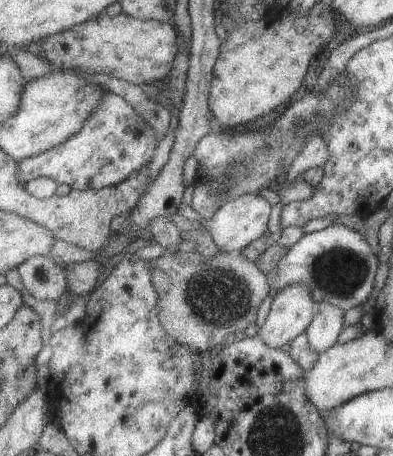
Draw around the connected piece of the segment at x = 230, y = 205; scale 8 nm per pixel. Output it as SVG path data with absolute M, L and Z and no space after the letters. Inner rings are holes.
M245 193L245 195L233 197L233 199L224 202L209 219L199 217L194 224L197 227L207 229L207 233L213 239L213 243L220 253L239 252L243 247L247 247L251 241L263 236L267 230L269 211L271 211L271 206L264 198L260 195Z

